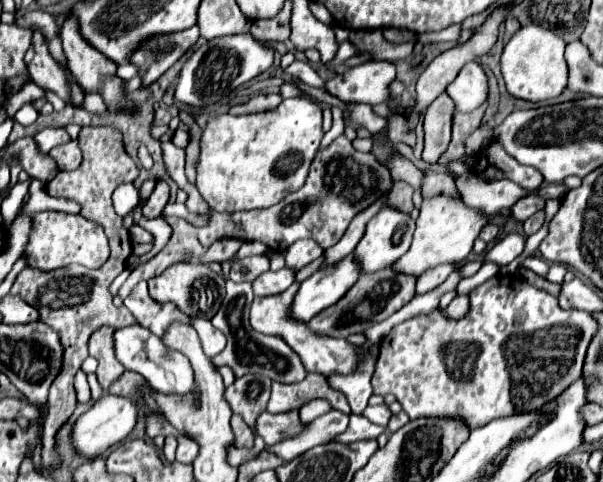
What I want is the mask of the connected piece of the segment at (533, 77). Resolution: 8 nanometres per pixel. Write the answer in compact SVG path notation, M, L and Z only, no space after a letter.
M534 23L522 27L504 47L502 61L500 61L508 93L516 99L524 99L532 103L558 97L566 89L566 81L568 81L564 47L566 43L546 27L540 27Z

